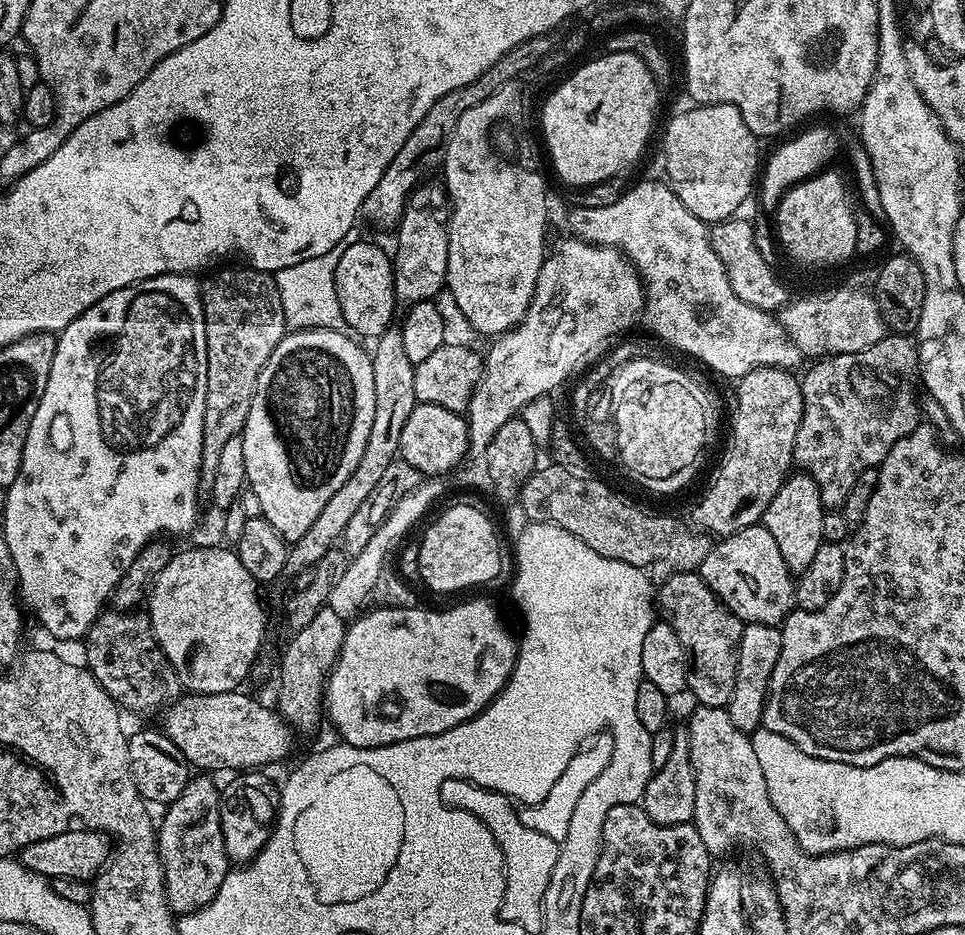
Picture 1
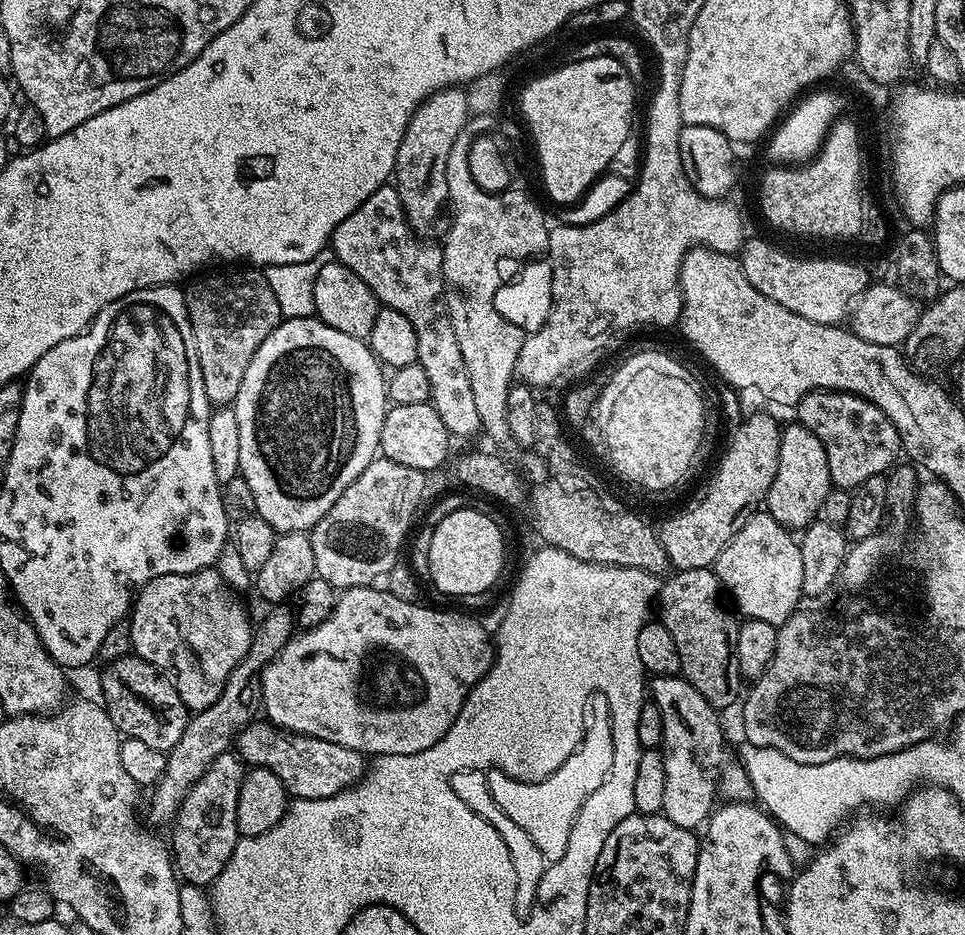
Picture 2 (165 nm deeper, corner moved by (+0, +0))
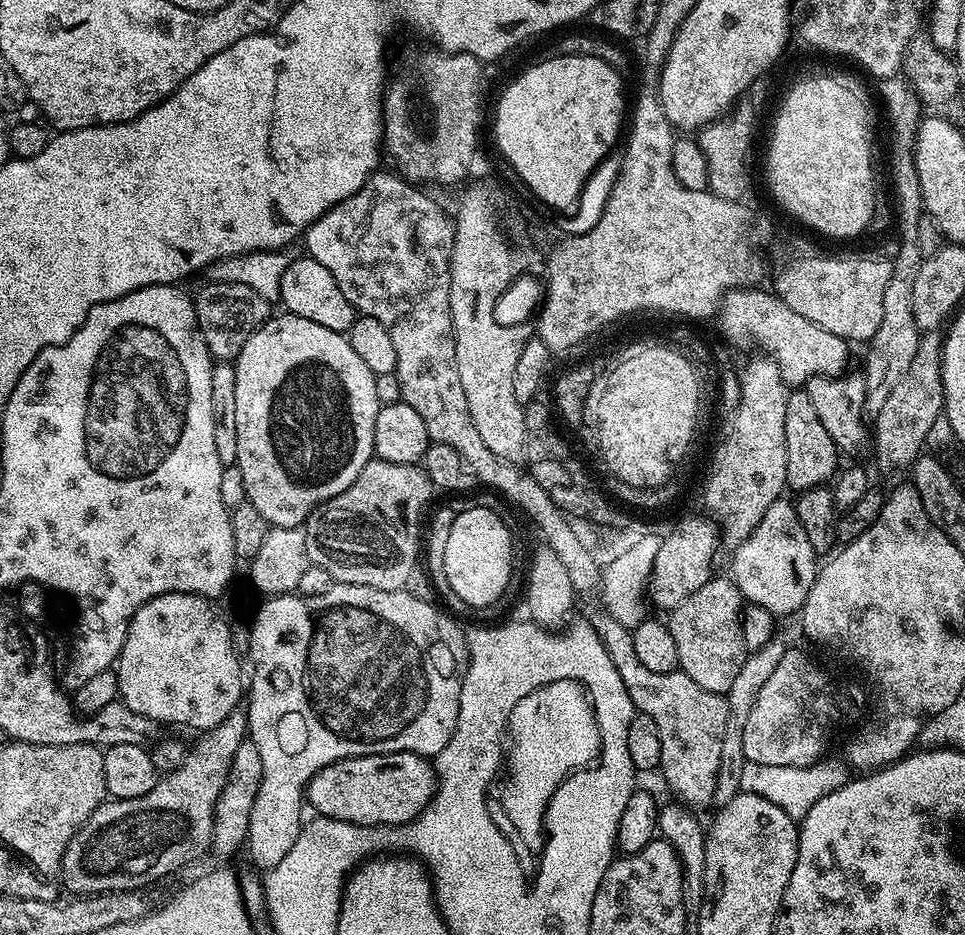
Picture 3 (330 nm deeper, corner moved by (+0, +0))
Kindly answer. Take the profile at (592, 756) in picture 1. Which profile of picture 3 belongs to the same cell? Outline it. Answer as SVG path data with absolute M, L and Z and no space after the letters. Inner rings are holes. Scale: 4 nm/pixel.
M552 684L552 688L544 688L544 692L536 692L536 696L528 696L528 700L524 700L524 704L532 704L532 712L528 712L528 716L524 716L524 704L516 704L516 712L512 712L512 728L516 728L516 732L512 732L512 738L506 742L508 781L504 784L504 796L501 795L499 801L506 814L510 814L510 822L514 822L518 834L522 834L522 842L530 846L533 854L544 849L544 822L549 802L556 795L558 786L565 783L575 770L595 763L600 755L601 736L595 710L592 704L584 704L585 696L580 696L580 688L576 688L576 684ZM524 720L532 720L532 728L524 728Z

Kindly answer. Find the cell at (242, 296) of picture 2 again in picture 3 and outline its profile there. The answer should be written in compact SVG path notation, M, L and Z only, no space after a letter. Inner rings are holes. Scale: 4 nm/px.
M242 282L205 283L200 293L195 293L198 330L208 347L208 355L216 362L232 362L239 356L242 346L273 315L273 305L258 290L242 286Z

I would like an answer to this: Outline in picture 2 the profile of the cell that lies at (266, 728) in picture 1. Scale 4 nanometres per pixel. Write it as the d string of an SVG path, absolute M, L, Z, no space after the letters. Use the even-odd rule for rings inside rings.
M253 722L234 741L235 751L245 765L265 768L279 778L283 791L297 800L321 800L339 796L361 783L366 775L365 753L326 742L313 736L298 736L270 722Z

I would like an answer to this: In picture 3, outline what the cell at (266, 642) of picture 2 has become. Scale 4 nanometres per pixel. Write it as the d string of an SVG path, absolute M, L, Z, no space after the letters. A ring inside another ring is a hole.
M238 706L218 726L207 729L193 748L187 749L182 766L173 772L165 772L157 779L150 794L142 798L125 800L105 799L90 814L88 820L70 838L61 860L60 879L65 893L73 897L101 896L103 892L134 892L147 889L148 880L168 876L187 864L192 864L212 845L215 826L215 806L223 787L227 784L231 759L239 744L248 736L248 713Z

